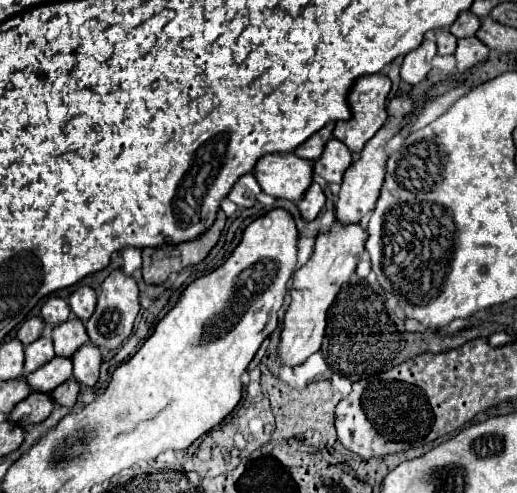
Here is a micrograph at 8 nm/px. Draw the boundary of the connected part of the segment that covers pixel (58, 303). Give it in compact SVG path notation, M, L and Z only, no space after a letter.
M51 295L45 299L45 303L41 307L41 317L49 327L55 327L55 325L59 325L71 317L71 309L69 309L65 299Z

